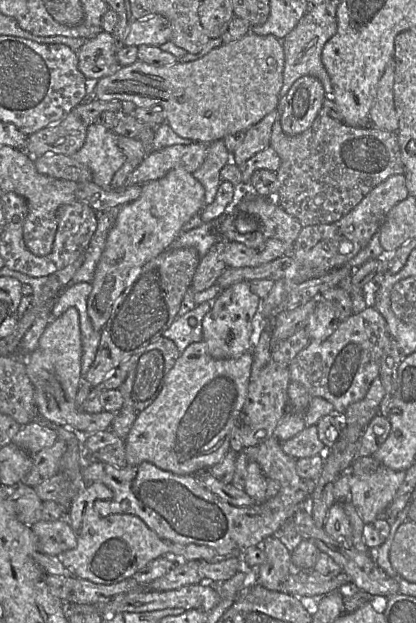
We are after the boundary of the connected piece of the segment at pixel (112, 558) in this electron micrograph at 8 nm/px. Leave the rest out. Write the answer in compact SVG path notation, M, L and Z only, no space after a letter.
M100 482L88 483L72 501L66 520L76 537L76 547L61 553L59 560L72 575L96 584L115 584L131 578L138 570L159 557L173 557L182 561L205 560L213 562L219 557L208 546L181 545L162 539L139 517L128 514L100 516L95 511L96 501L110 501L113 491Z

